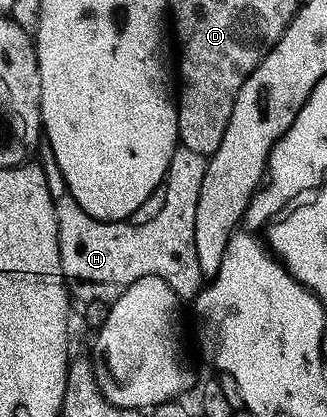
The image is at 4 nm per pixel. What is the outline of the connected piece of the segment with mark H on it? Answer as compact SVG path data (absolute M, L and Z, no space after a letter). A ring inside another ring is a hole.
M182 145L176 147L165 180L164 208L153 221L140 227L130 221L94 219L81 210L72 195L66 193L55 199L63 277L73 285L76 296L79 294L83 301L111 301L133 281L156 275L175 290L180 300L194 300L201 290L195 218L207 161L208 156L193 153L193 149Z

